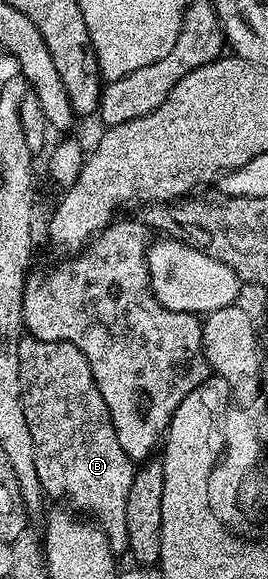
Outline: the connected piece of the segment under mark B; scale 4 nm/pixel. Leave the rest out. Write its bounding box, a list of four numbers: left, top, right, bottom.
[17,336,135,555]

